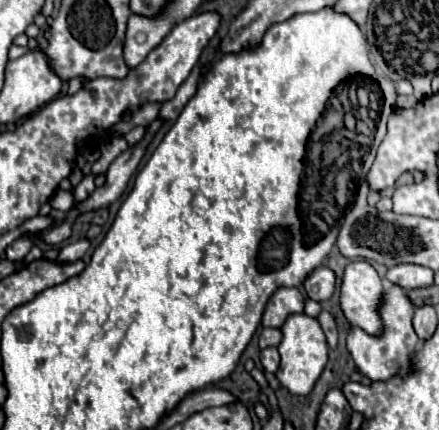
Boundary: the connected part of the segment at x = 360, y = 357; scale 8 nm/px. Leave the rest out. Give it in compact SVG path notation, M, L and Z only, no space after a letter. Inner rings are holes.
M392 286L386 294L384 294L384 306L382 306L382 322L386 324L386 332L382 338L372 338L370 334L362 332L360 328L352 328L350 334L348 334L348 352L352 354L354 362L356 362L356 368L368 376L370 380L378 382L386 382L398 374L404 372L404 368L408 366L408 360L410 356L416 352L420 340L418 336L414 334L414 328L412 328L412 304L406 296L406 292L398 286Z

